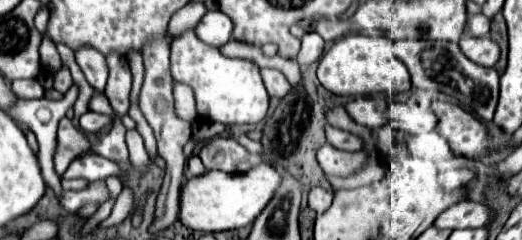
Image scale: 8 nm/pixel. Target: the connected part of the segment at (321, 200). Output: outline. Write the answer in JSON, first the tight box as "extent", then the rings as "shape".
{"extent":[309,187,333,215],"shape":[[[313,187],[309,191],[309,207],[319,215],[331,207],[331,201],[333,201],[333,195],[321,187]]]}

